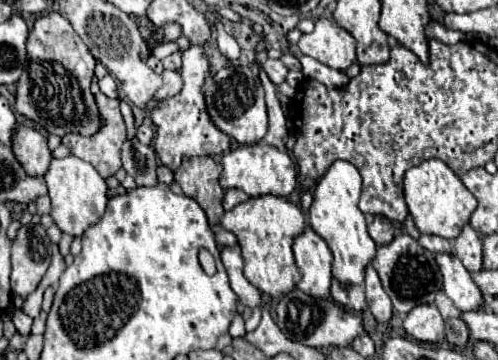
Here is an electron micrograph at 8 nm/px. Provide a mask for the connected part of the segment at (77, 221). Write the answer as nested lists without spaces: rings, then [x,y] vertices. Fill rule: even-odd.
[[[66,156],[62,160],[54,158],[44,178],[48,184],[48,196],[52,200],[50,216],[62,232],[70,236],[82,236],[90,226],[102,220],[102,214],[108,204],[108,186],[92,164],[76,156]]]

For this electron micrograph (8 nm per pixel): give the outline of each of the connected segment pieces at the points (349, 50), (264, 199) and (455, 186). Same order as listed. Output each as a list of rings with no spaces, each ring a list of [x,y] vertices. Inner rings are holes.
[[[320,18],[316,22],[314,32],[302,34],[302,38],[298,40],[298,48],[302,50],[302,54],[312,56],[336,70],[346,70],[356,62],[354,38],[336,22],[330,22],[326,18]]]
[[[258,196],[250,198],[222,218],[224,230],[232,232],[238,238],[244,256],[244,276],[264,294],[280,298],[290,292],[300,282],[300,272],[294,262],[292,242],[298,234],[304,232],[306,220],[302,210],[286,198],[280,196]]]
[[[438,158],[424,160],[422,164],[410,168],[404,176],[404,198],[408,212],[414,218],[420,234],[434,234],[448,240],[454,240],[462,226],[470,220],[470,214],[476,210],[474,194],[462,184],[462,180]]]

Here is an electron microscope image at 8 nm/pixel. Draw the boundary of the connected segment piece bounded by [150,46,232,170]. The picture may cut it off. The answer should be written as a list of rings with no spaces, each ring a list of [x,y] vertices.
[[[194,46],[182,54],[182,68],[180,74],[184,78],[184,88],[176,96],[162,100],[156,108],[150,110],[152,122],[156,126],[154,134],[154,150],[164,166],[170,170],[176,170],[184,158],[192,156],[216,156],[222,154],[232,146],[230,136],[222,134],[208,118],[206,106],[204,106],[204,94],[202,94],[202,84],[206,80],[208,72],[208,58],[204,54],[204,48]]]

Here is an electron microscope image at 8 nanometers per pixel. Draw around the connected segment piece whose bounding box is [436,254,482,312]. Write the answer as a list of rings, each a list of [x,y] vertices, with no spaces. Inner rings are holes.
[[[436,254],[436,262],[444,278],[444,292],[454,302],[454,306],[462,312],[480,310],[482,292],[478,290],[476,282],[472,280],[472,274],[462,266],[458,256]]]

